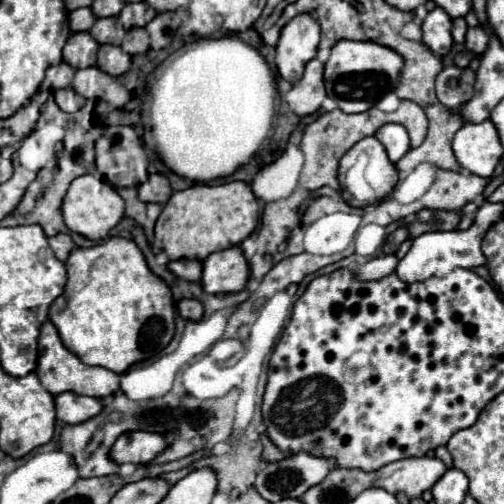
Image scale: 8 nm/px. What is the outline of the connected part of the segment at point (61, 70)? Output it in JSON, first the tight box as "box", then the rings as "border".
{"box":[41,61,75,91],"border":[[[61,61],[59,65],[53,65],[53,67],[47,69],[47,75],[45,75],[41,89],[57,91],[57,89],[63,89],[63,87],[69,87],[71,81],[73,81],[73,75],[75,75],[75,69],[69,63]]]}

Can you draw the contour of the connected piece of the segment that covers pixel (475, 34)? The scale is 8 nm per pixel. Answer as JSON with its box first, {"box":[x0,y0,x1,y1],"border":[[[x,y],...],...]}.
{"box":[465,27,487,55],"border":[[[473,27],[467,31],[467,39],[465,39],[467,49],[471,49],[475,55],[481,55],[487,47],[487,33],[481,27]]]}

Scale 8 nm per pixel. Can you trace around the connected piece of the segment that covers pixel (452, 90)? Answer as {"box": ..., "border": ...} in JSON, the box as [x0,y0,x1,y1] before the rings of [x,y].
{"box":[435,65,475,109],"border":[[[455,65],[445,67],[437,75],[437,83],[435,83],[437,85],[437,99],[445,107],[455,109],[471,97],[473,81],[475,81],[475,73],[469,67],[467,69],[459,69]]]}

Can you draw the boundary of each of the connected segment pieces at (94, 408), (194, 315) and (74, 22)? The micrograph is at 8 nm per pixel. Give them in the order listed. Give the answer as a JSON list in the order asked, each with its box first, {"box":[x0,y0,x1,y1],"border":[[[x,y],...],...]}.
[{"box":[55,393,103,423],"border":[[[59,393],[55,397],[57,419],[63,423],[83,423],[101,413],[103,405],[95,397],[79,397],[75,393]]]},{"box":[179,299,205,321],"border":[[[181,299],[179,301],[179,315],[187,321],[201,321],[205,313],[203,303],[199,303],[197,299]]]},{"box":[69,7,97,31],"border":[[[89,7],[83,9],[75,9],[69,13],[69,23],[71,23],[71,31],[89,31],[93,27],[93,23],[97,21],[97,17],[93,15],[93,11]]]}]

